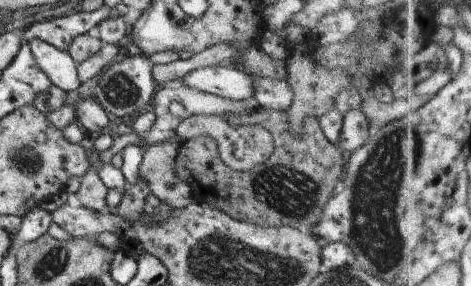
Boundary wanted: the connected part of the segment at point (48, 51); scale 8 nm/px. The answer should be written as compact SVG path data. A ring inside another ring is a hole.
M32 39L30 50L38 66L49 76L53 86L71 94L77 93L81 85L78 76L78 63L69 52L56 48L42 39Z

